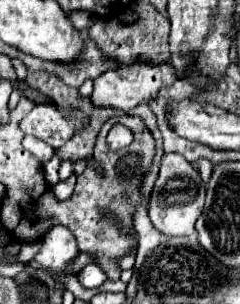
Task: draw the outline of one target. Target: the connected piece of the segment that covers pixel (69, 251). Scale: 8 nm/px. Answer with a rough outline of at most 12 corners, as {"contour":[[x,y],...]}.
{"contour":[[55,225],[31,267],[65,271],[77,255],[69,229]]}

